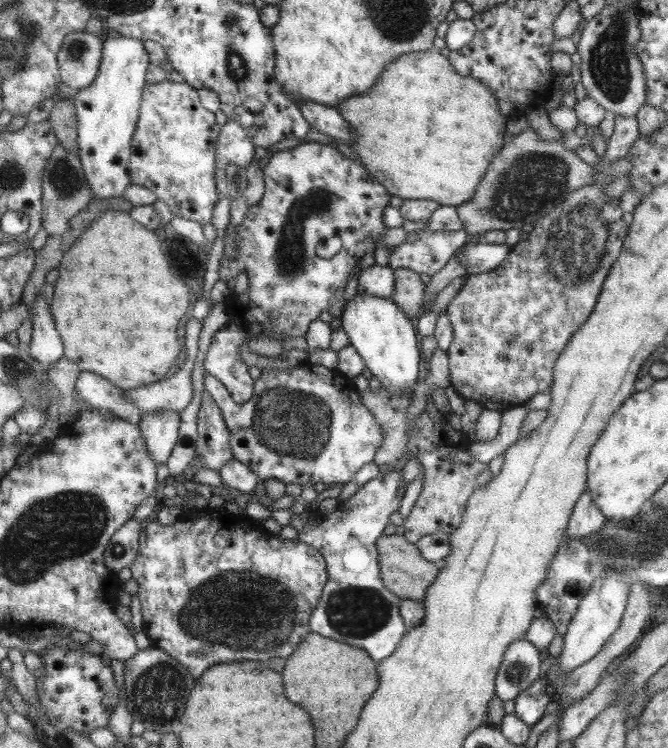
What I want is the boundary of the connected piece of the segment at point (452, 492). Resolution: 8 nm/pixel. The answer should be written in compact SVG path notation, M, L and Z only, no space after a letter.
M379 387L370 391L369 388L361 391L361 400L365 408L369 409L373 419L381 428L381 448L376 451L373 462L380 469L391 469L399 459L415 458L421 465L420 475L423 476L421 492L415 499L414 505L403 521L405 532L404 540L413 545L421 537L440 531L451 535L460 525L461 515L465 510L465 503L473 491L484 486L493 478L487 464L481 464L472 459L465 441L459 430L448 426L446 419L441 419L439 424L434 424L427 412L421 412L411 428L411 434L407 436L407 429L411 426L405 413L411 405L412 390L407 389L401 393L389 392L386 388Z

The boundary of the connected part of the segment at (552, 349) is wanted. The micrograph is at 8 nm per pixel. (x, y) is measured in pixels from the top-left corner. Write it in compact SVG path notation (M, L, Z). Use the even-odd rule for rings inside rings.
M614 115L614 129L612 135L608 138L606 149L603 157L597 160L597 165L592 167L593 182L572 190L569 194L565 194L565 198L559 204L553 206L548 213L545 213L541 218L535 220L533 228L530 232L523 235L515 245L511 247L506 258L503 259L493 270L467 275L463 288L455 295L452 302L446 306L445 310L449 317L449 322L452 326L452 339L449 348L446 350L448 356L449 380L453 390L463 400L471 400L479 403L481 409L493 410L501 414L511 408L523 406L537 392L548 392L548 388L552 384L552 368L555 366L557 355L564 350L565 343L575 334L576 330L588 319L592 314L593 307L596 306L596 300L600 296L600 291L603 290L603 284L606 277L609 275L611 264L616 262L620 251L624 248L624 240L629 234L629 218L631 214L625 212L625 208L619 207L620 200L607 200L603 196L604 188L608 186L607 179L603 177L603 172L606 172L612 162L623 158L628 154L630 148L633 147L633 142L640 138L639 125L634 116L617 116Z

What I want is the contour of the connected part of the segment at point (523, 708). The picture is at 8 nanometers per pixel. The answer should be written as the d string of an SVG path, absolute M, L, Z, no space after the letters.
M543 677L536 680L514 699L514 715L530 727L551 708L554 697Z

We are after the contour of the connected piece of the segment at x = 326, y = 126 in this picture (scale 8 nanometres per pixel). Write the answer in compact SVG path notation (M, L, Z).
M297 101L297 108L303 113L303 117L308 124L313 126L317 132L326 134L345 144L349 138L349 128L343 122L343 118L337 114L337 110L329 106L321 106L315 101Z

